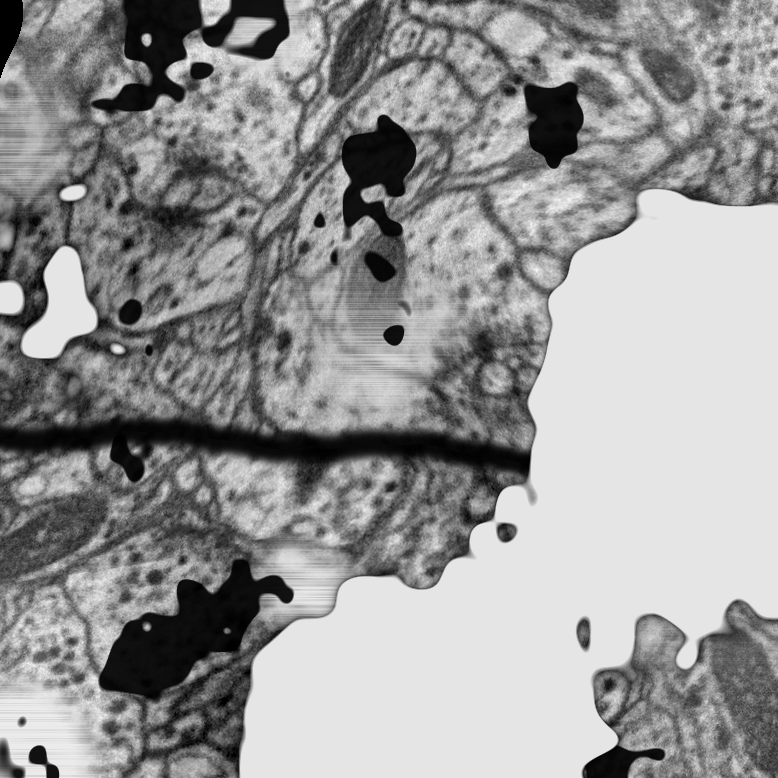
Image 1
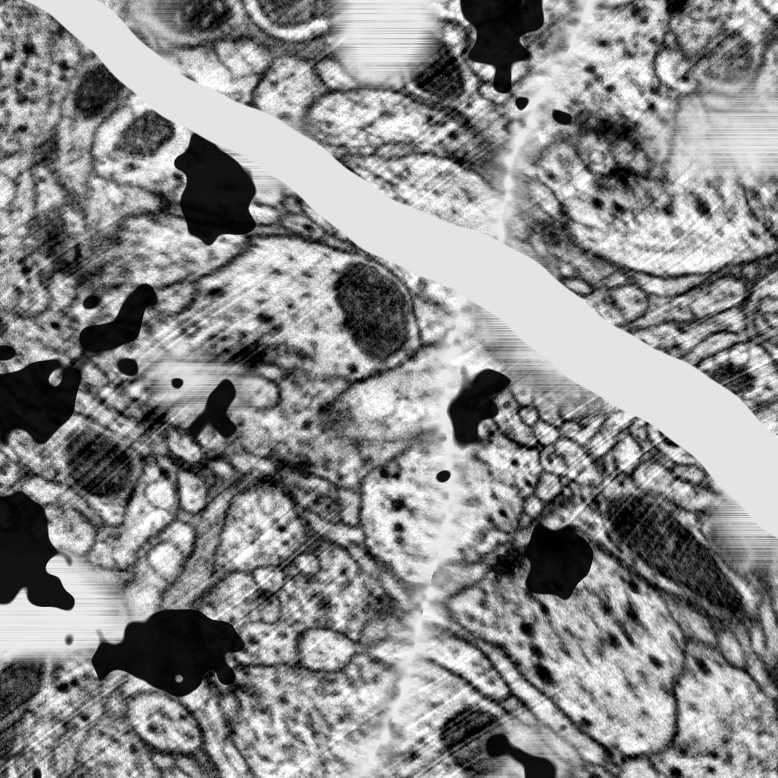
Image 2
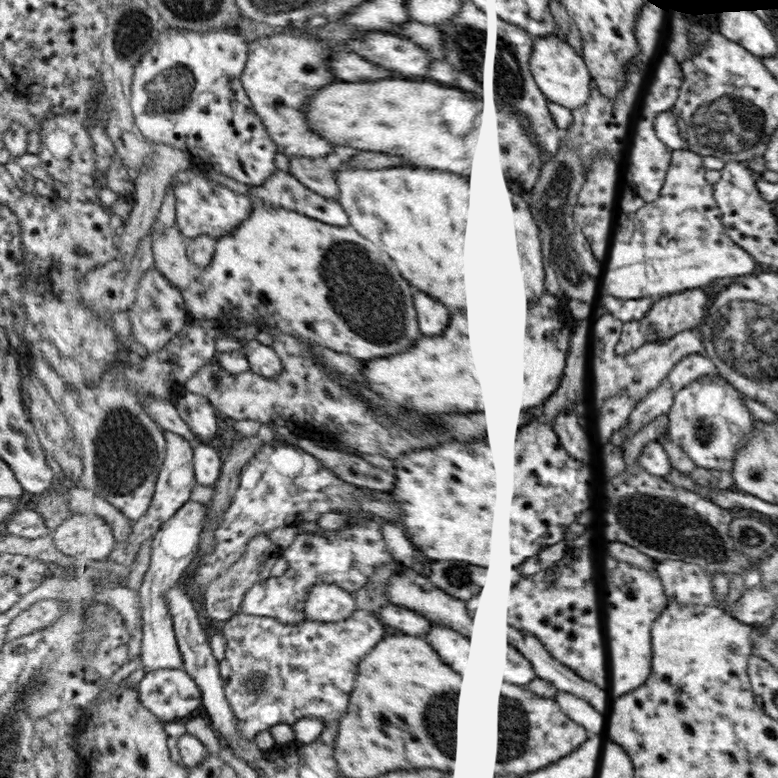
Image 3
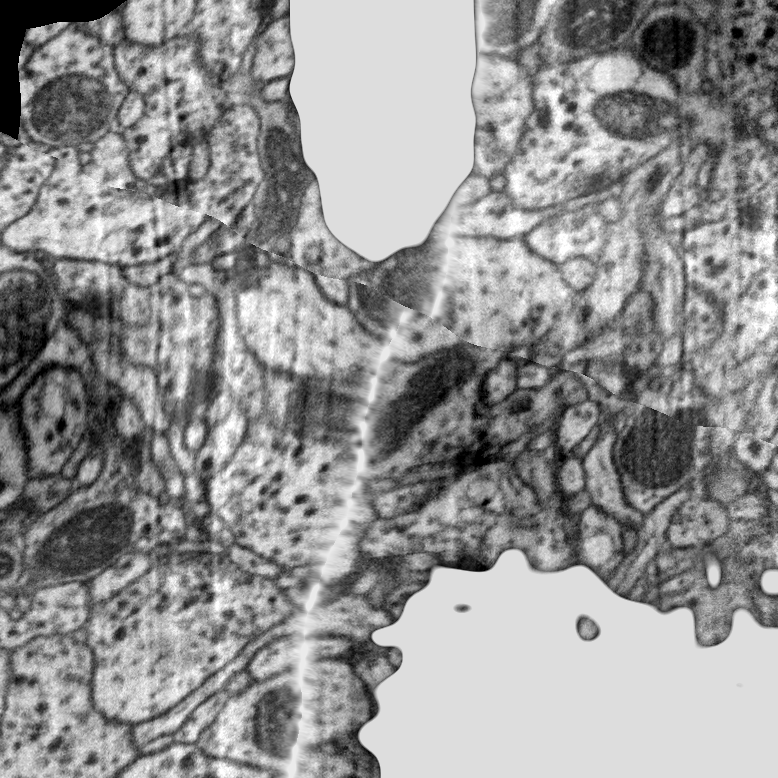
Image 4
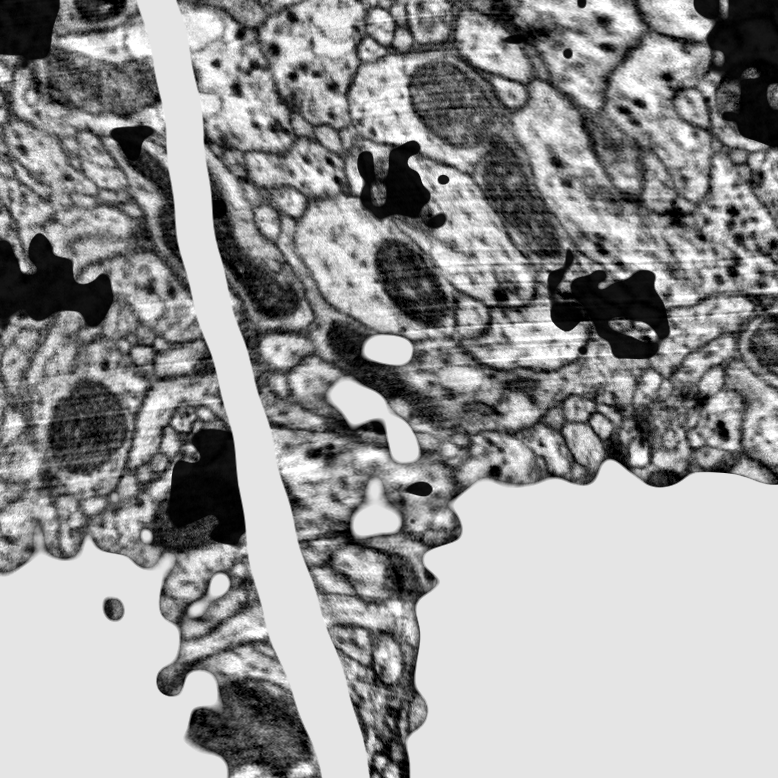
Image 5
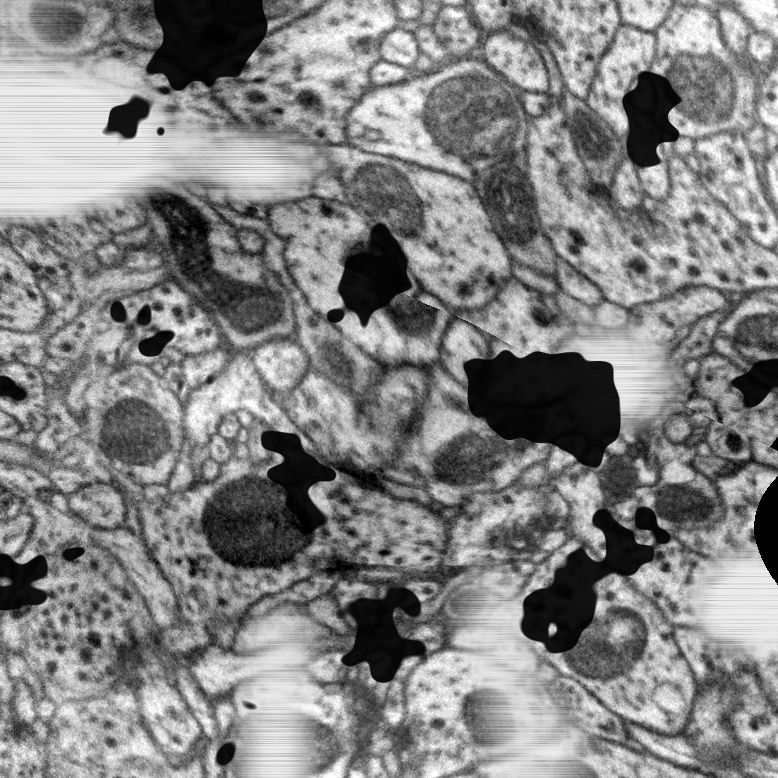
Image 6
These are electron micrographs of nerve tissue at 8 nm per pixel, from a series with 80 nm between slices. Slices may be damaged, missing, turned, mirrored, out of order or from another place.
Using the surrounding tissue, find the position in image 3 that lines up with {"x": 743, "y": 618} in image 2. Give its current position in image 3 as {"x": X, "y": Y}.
{"x": 738, "y": 576}

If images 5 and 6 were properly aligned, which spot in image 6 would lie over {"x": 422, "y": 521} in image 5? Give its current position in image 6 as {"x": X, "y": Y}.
{"x": 404, "y": 558}

